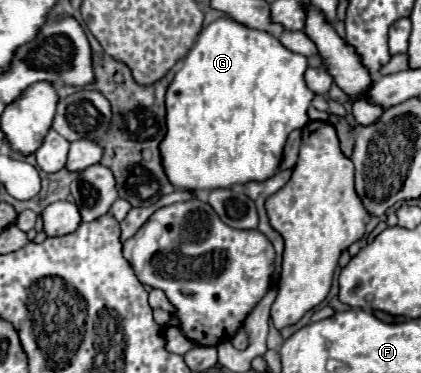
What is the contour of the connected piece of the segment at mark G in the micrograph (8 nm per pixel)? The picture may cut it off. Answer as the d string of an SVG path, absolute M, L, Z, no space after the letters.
M222 17L202 29L198 43L182 61L182 67L176 71L166 91L162 167L166 169L170 183L176 189L198 193L270 179L282 163L288 133L308 123L306 111L314 93L304 83L306 67L306 57L286 49L274 35L244 27L228 17Z

